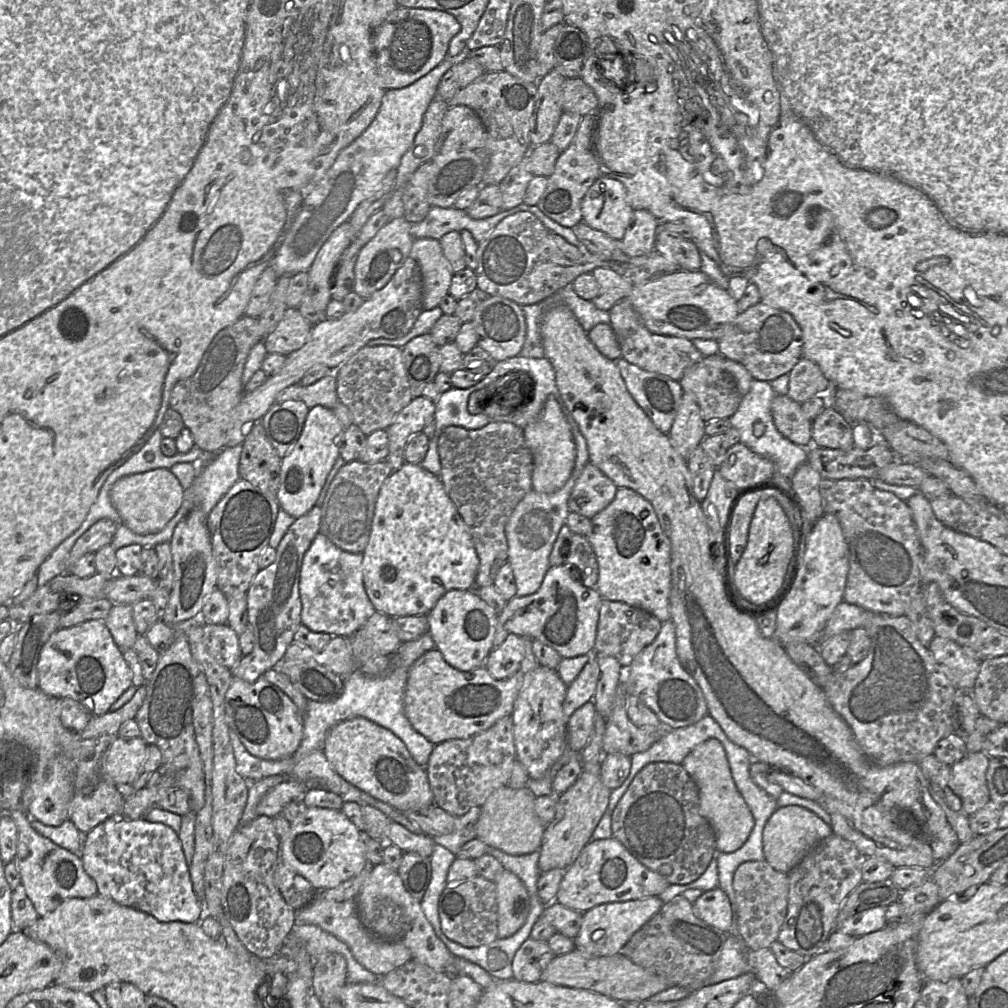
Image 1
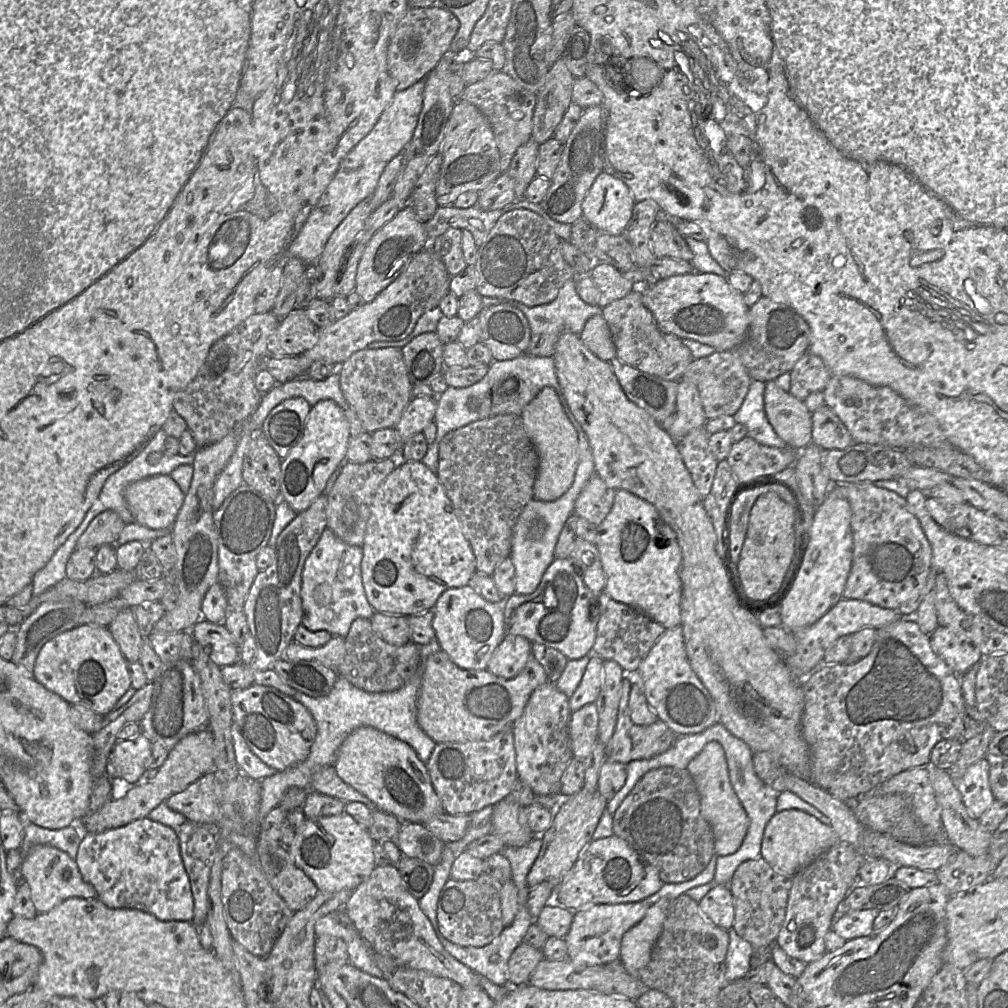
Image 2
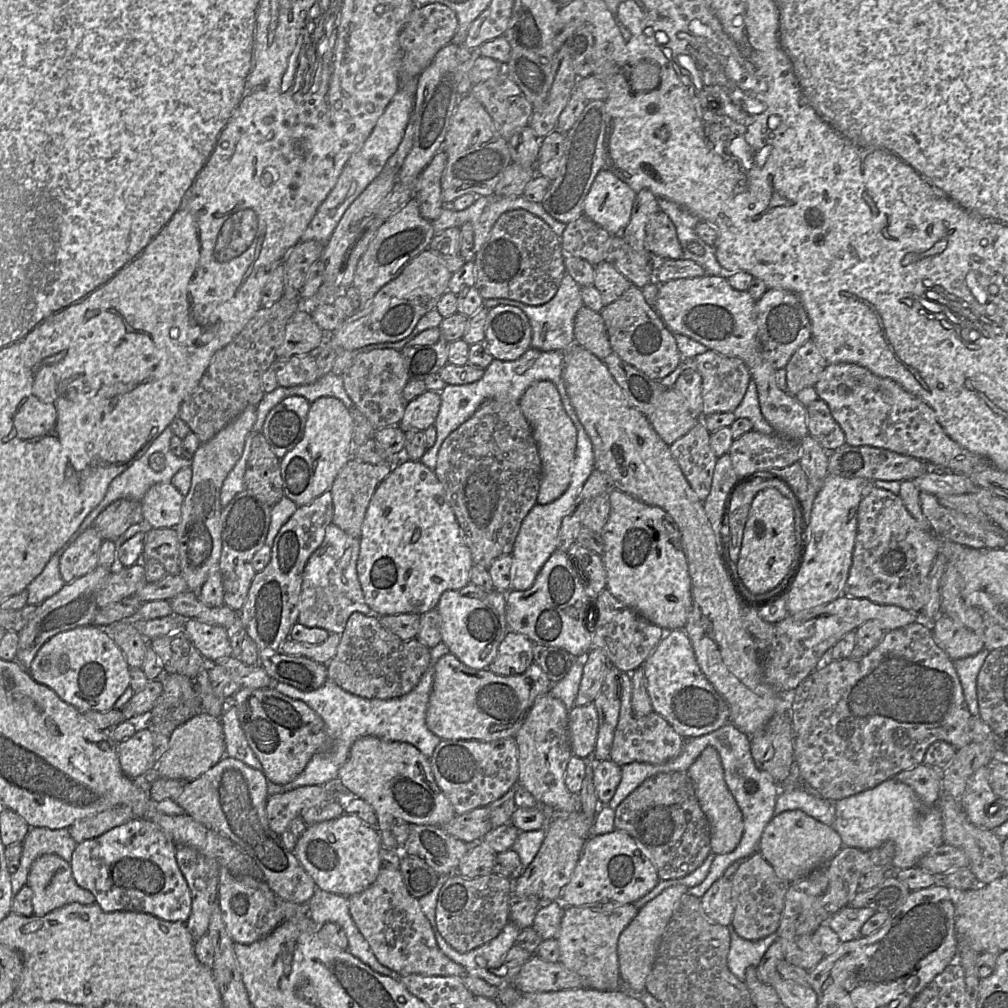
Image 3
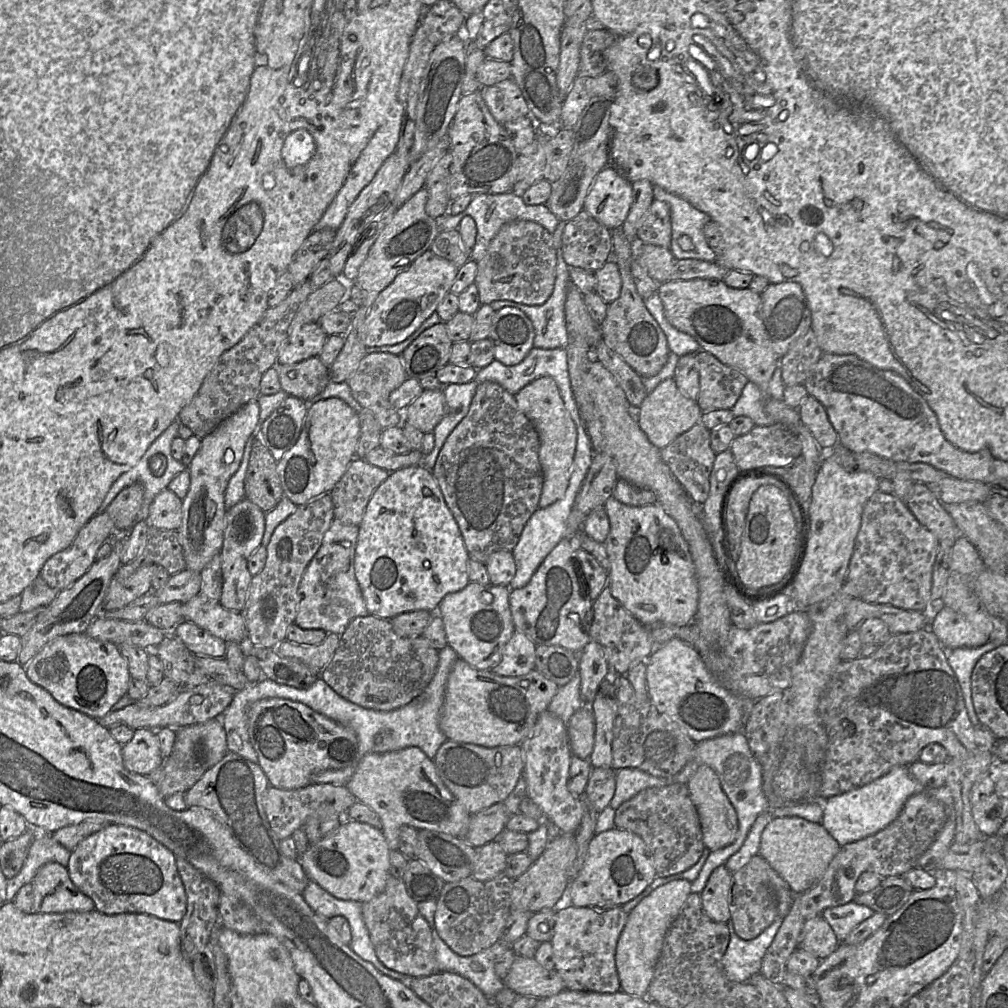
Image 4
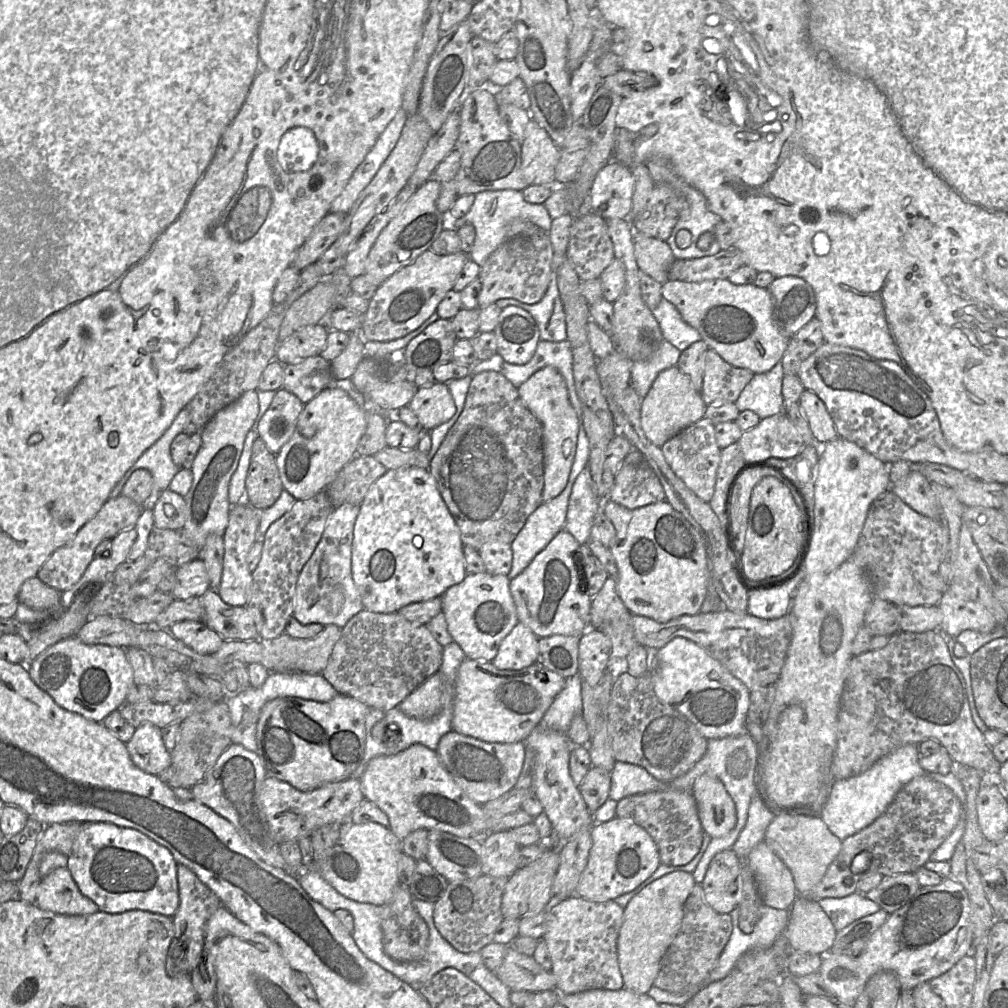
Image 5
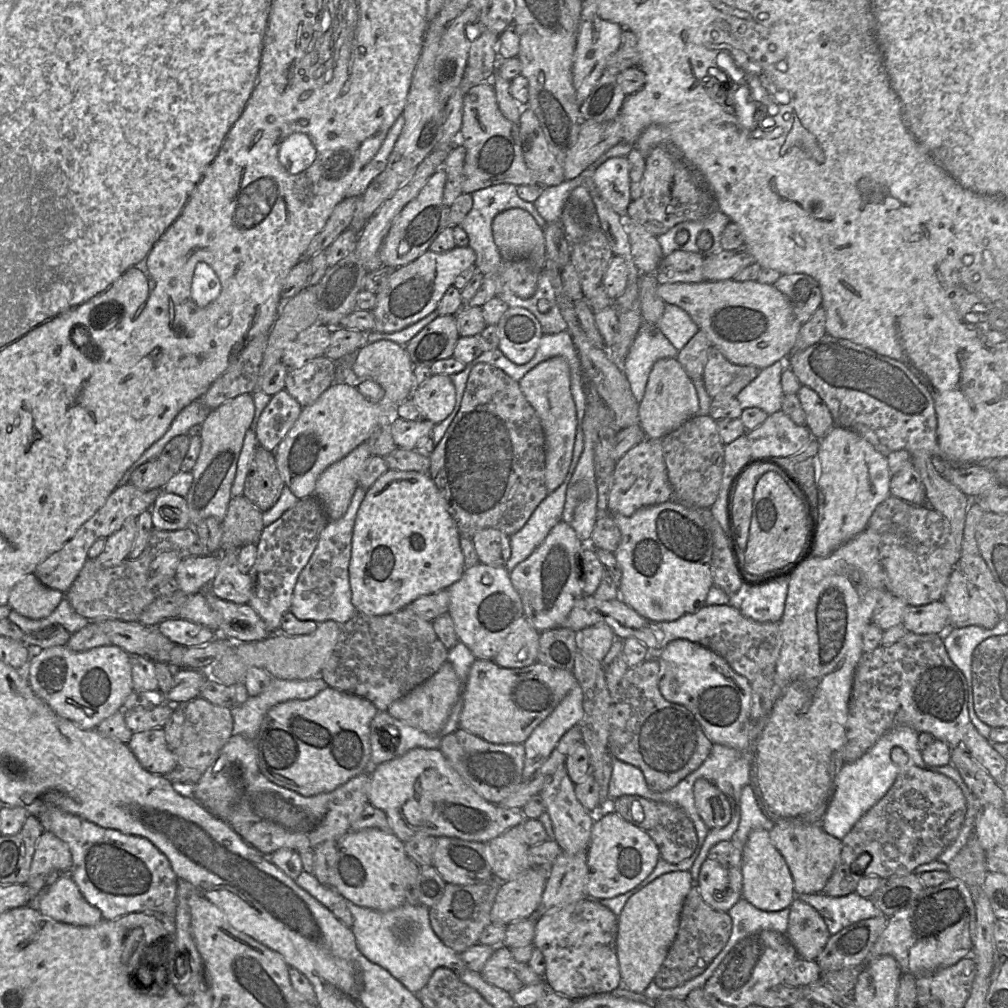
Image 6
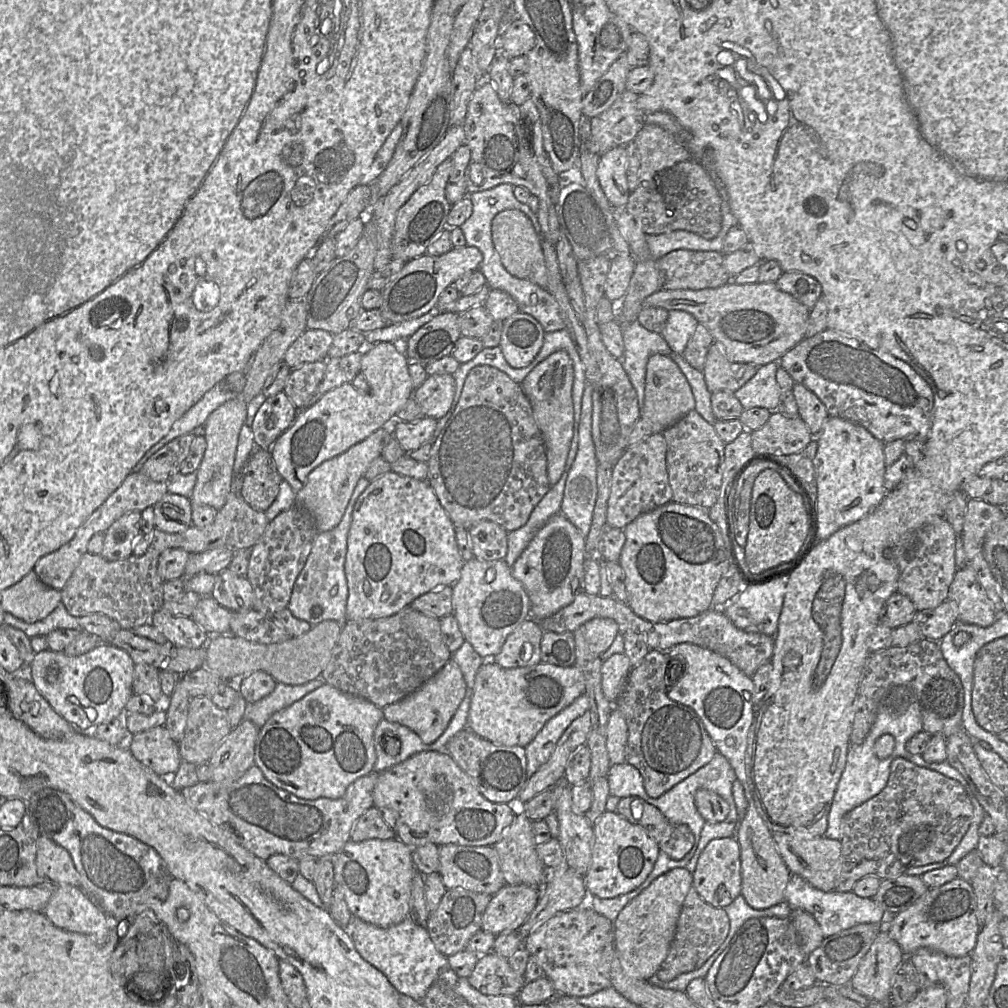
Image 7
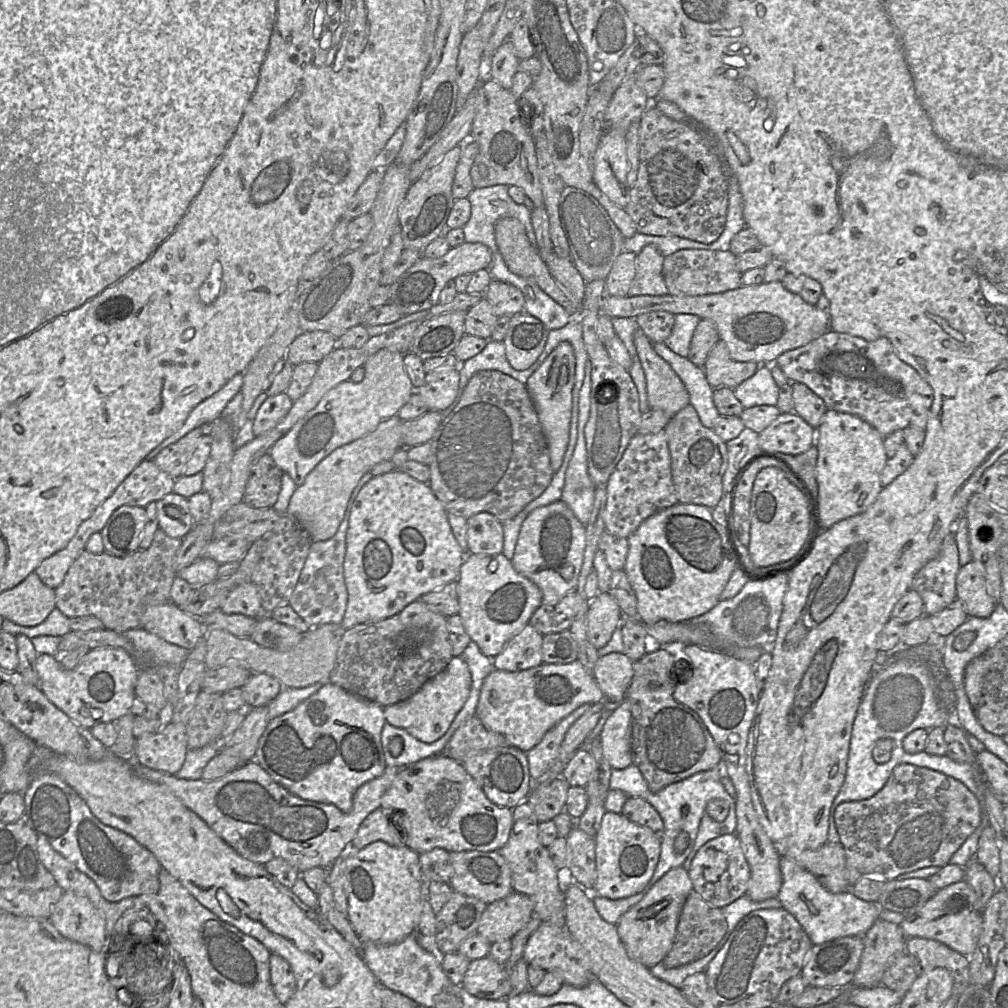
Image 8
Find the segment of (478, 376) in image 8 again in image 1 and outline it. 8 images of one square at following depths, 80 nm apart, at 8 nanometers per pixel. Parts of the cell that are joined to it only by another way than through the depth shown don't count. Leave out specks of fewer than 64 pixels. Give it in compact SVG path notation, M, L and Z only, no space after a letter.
M506 421L490 422L476 430L447 426L438 439L438 453L441 462L439 478L469 529L479 558L474 588L478 592L481 587L494 585L497 572L507 562L508 542L505 526L515 507L532 490L533 455L526 445L523 429Z

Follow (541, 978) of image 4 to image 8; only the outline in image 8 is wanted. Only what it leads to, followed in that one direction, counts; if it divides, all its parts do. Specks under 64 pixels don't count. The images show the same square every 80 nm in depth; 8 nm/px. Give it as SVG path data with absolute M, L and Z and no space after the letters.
M488 955L470 961L460 985L481 999L507 998L512 994L510 972Z

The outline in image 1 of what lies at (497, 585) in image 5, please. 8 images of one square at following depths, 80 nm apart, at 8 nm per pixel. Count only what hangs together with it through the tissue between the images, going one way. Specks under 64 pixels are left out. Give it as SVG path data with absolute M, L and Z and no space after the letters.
M450 590L446 592L428 612L429 632L435 646L445 661L460 671L470 671L484 666L494 648L498 613L472 590Z

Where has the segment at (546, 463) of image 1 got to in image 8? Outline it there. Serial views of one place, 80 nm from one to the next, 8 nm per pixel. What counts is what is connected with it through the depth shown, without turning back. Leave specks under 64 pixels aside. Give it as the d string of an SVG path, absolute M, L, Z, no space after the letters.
M563 341L553 349L525 384L548 444L550 466L553 472L560 468L569 441L574 378L573 347L569 342Z

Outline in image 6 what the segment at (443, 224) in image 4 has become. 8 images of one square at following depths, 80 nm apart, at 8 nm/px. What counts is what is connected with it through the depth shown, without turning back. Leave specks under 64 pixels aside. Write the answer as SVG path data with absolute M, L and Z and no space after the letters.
M497 184L484 189L477 190L472 194L473 206L471 211L462 220L459 226L467 233L469 238L468 247L476 253L475 266L482 275L495 272L502 262L499 249L497 248L492 233L492 222L494 217L505 210L511 208L521 208L527 211L544 230L547 225L546 220L538 213L534 204L522 200L517 194L517 186L514 184Z

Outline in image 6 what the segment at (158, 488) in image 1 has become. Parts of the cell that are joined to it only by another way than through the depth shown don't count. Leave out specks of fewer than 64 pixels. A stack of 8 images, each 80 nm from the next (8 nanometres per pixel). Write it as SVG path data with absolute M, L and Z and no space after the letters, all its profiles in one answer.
M161 491L150 508L152 525L158 530L180 530L190 526L186 499Z

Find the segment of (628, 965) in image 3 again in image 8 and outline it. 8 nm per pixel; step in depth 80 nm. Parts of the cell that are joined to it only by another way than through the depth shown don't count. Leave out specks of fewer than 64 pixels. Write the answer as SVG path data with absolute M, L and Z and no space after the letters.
M674 868L663 875L637 904L619 919L616 928L628 955L650 969L670 951L682 908L693 890L688 871Z

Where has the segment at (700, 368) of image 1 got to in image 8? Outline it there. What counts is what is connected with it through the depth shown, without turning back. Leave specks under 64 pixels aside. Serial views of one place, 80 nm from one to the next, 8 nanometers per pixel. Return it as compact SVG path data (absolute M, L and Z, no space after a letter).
M719 339L710 350L703 369L707 381L713 388L729 387L734 389L754 375L758 364L753 361L734 360L729 354L726 343Z

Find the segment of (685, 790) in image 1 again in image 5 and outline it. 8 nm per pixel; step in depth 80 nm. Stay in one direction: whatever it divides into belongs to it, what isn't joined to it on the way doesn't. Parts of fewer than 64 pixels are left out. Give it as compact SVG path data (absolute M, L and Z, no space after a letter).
M653 791L627 796L617 802L616 817L642 827L657 846L660 862L683 866L699 852L703 839L696 802L688 791Z

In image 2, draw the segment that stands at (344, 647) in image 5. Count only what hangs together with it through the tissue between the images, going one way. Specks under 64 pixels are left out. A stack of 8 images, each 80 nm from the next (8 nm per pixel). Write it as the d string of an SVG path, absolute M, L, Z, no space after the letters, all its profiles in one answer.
M356 618L345 637L346 654L335 670L339 677L348 680L355 687L371 693L392 692L404 686L420 666L420 646L408 642L395 646L383 640L372 628L370 619Z

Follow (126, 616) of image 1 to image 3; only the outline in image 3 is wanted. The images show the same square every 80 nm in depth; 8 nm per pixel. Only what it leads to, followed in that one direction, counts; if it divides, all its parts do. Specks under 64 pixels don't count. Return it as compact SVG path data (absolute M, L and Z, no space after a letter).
M133 620L119 621L109 627L101 628L110 633L125 655L129 667L142 668L149 641L140 634Z

